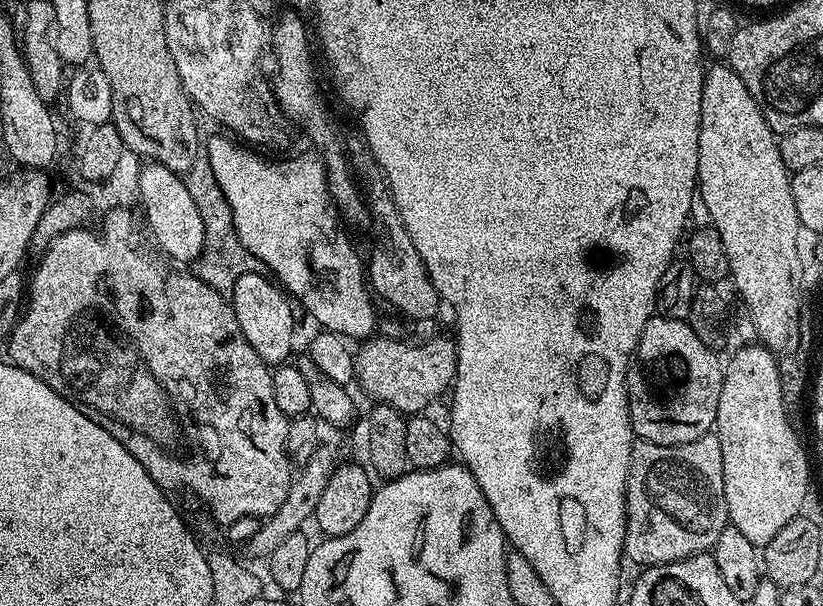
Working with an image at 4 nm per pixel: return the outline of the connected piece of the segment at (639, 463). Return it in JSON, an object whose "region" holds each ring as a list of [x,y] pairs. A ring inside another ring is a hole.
{"region":[[[715,434],[694,442],[662,446],[637,439],[632,446],[630,474],[626,486],[625,557],[639,566],[669,564],[691,556],[711,553],[718,542],[718,534],[729,527],[728,507],[722,474],[722,446]]]}

